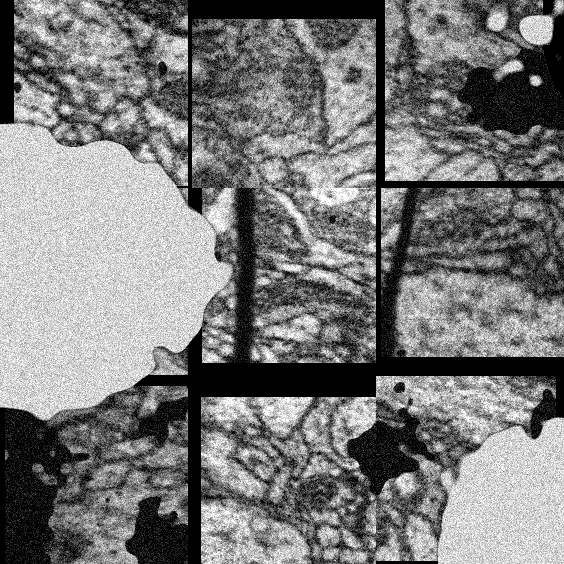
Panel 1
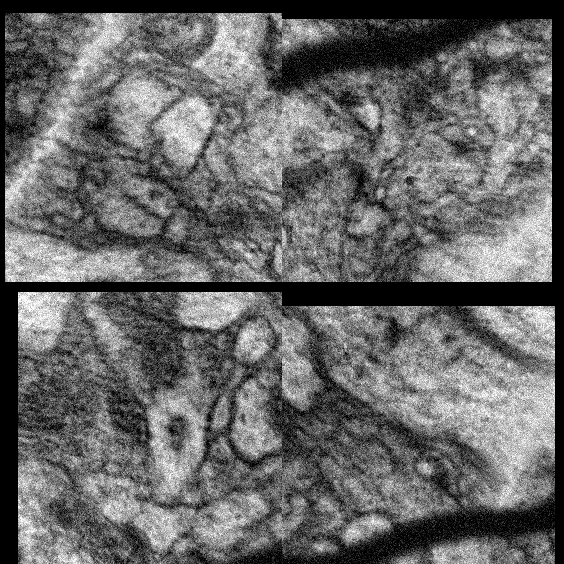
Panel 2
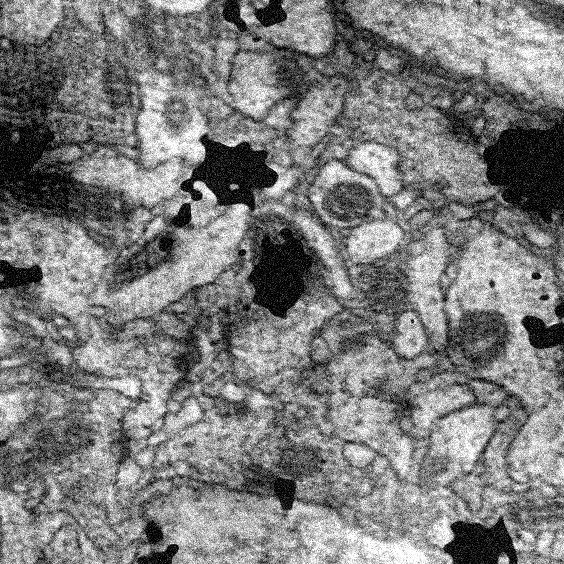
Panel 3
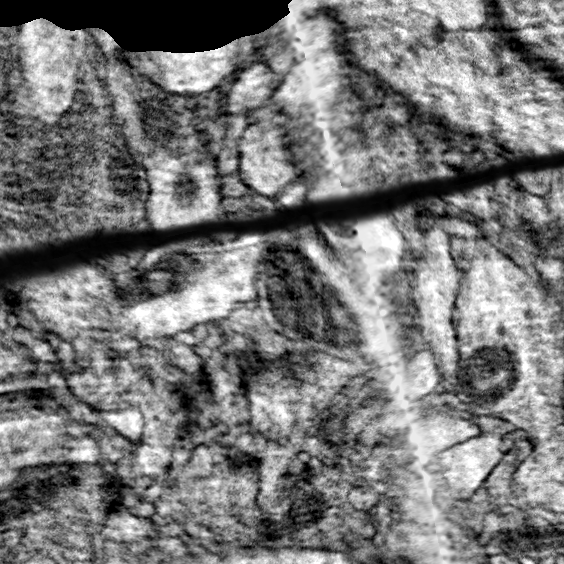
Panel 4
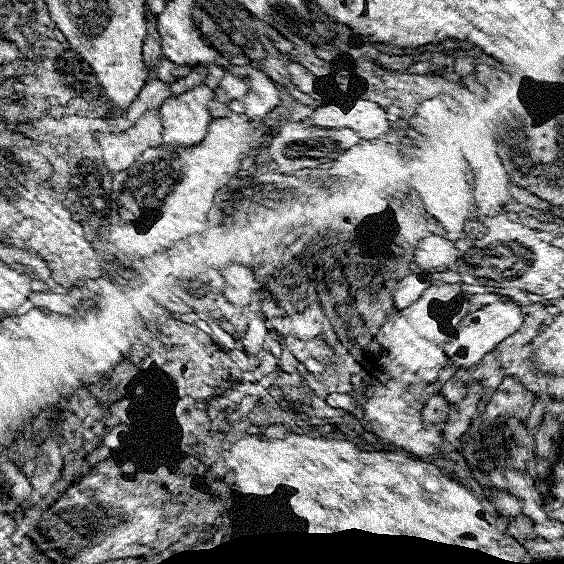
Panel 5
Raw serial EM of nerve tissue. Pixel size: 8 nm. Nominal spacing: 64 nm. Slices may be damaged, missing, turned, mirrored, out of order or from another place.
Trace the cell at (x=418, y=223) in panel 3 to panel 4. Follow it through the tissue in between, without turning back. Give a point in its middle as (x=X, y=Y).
(x=454, y=227)

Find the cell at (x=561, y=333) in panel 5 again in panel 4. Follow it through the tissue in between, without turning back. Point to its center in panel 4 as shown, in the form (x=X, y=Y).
(x=502, y=321)

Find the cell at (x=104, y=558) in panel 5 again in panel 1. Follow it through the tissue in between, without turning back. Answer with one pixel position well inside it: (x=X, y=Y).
(x=77, y=546)

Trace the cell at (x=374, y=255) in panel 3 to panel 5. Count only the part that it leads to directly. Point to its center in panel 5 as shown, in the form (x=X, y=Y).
(x=378, y=161)

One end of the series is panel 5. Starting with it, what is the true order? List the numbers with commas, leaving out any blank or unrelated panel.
5, 1, 2, 4, 3

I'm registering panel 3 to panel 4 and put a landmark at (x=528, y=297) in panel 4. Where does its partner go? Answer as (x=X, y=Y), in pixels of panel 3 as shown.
(x=521, y=264)

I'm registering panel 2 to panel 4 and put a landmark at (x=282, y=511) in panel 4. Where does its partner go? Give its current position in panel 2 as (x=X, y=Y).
(x=509, y=194)

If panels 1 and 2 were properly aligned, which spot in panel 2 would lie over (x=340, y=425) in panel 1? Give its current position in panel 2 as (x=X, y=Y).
(x=245, y=153)

